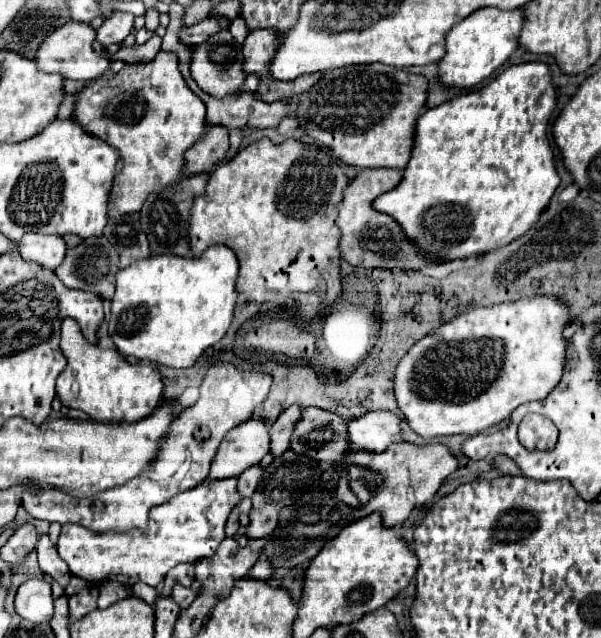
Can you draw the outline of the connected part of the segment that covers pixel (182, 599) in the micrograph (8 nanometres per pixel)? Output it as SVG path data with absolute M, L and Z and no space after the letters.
M176 585L176 589L172 589L172 593L170 593L170 597L172 597L182 609L188 608L197 596L197 592L191 588L182 587L182 585Z

